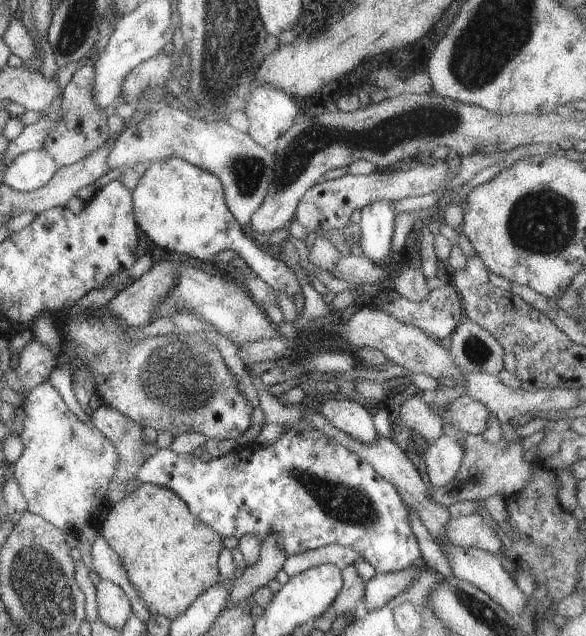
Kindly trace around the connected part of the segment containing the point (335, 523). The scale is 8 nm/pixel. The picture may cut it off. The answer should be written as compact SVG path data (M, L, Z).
M302 418L295 426L287 426L285 432L280 438L272 445L263 446L255 442L247 444L242 448L231 450L221 457L213 457L210 461L204 462L200 458L193 456L191 453L176 453L175 451L168 449L153 449L150 450L148 459L141 464L141 468L133 474L135 482L140 487L142 484L149 483L155 484L155 486L161 486L163 488L169 488L173 492L176 492L179 498L185 501L185 504L189 507L189 510L199 520L208 524L219 536L223 539L227 536L235 536L240 539L246 534L253 534L257 536L259 540L264 541L269 534L277 532L279 534L279 548L283 548L284 554L288 556L296 555L297 553L305 552L306 550L316 549L329 543L337 543L343 546L351 546L355 548L362 558L369 562L377 573L387 573L400 571L401 569L409 568L411 564L421 559L421 553L419 550L419 544L415 535L411 532L411 526L409 525L409 511L411 508L407 506L398 490L388 480L378 474L378 472L369 464L369 461L362 460L359 454L350 452L337 444L333 440L329 440L325 434L320 431L311 428L311 424L307 424L307 420Z

